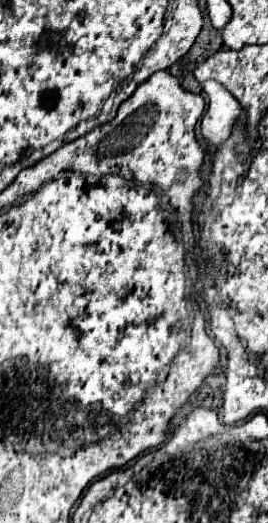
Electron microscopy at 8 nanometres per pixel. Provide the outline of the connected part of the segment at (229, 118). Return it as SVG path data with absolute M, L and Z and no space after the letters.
M206 80L200 82L200 88L208 96L208 110L202 116L200 130L212 146L218 146L230 136L236 120L244 124L246 118L242 114L242 106L238 104L238 100L220 82Z

